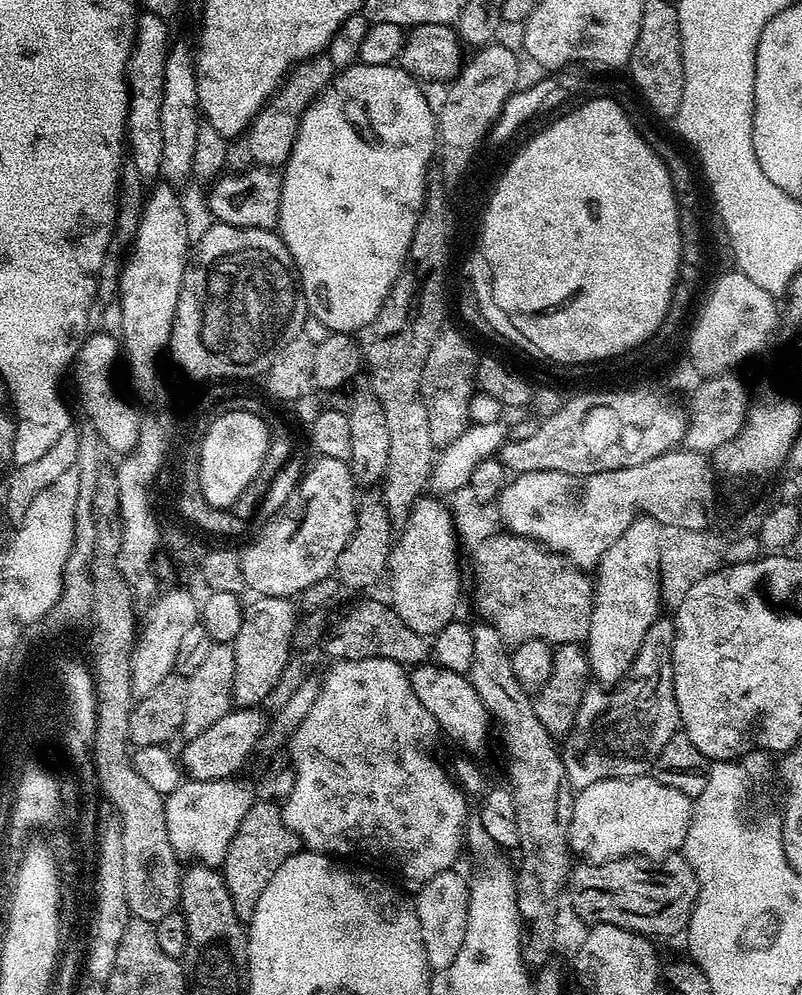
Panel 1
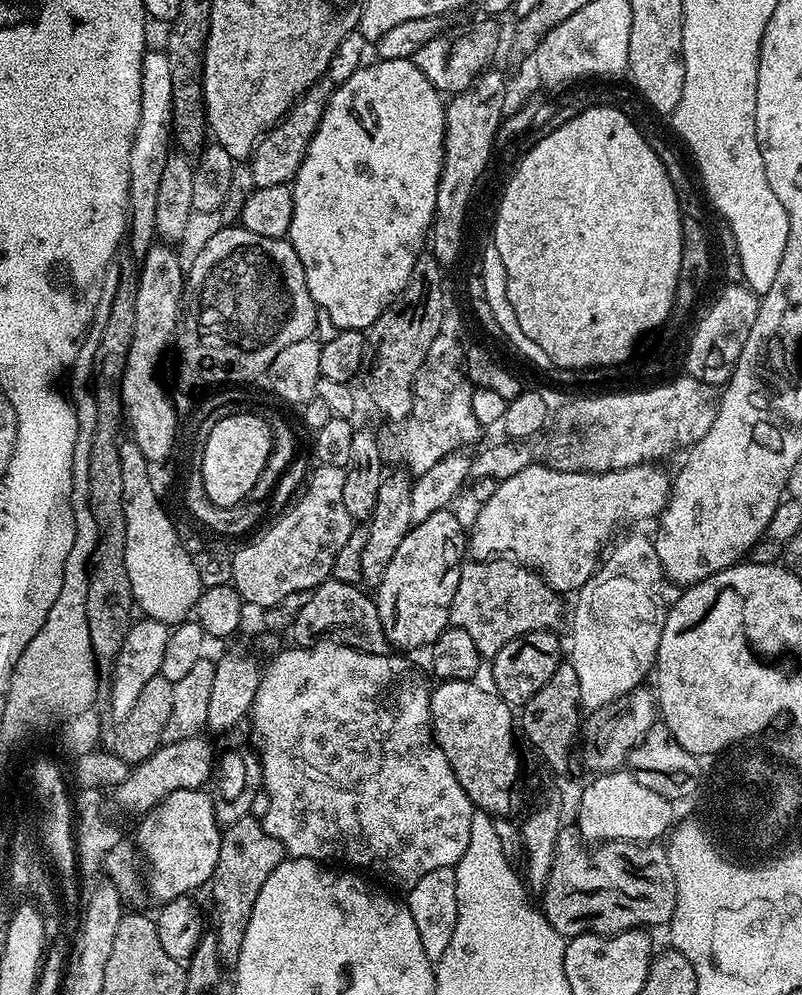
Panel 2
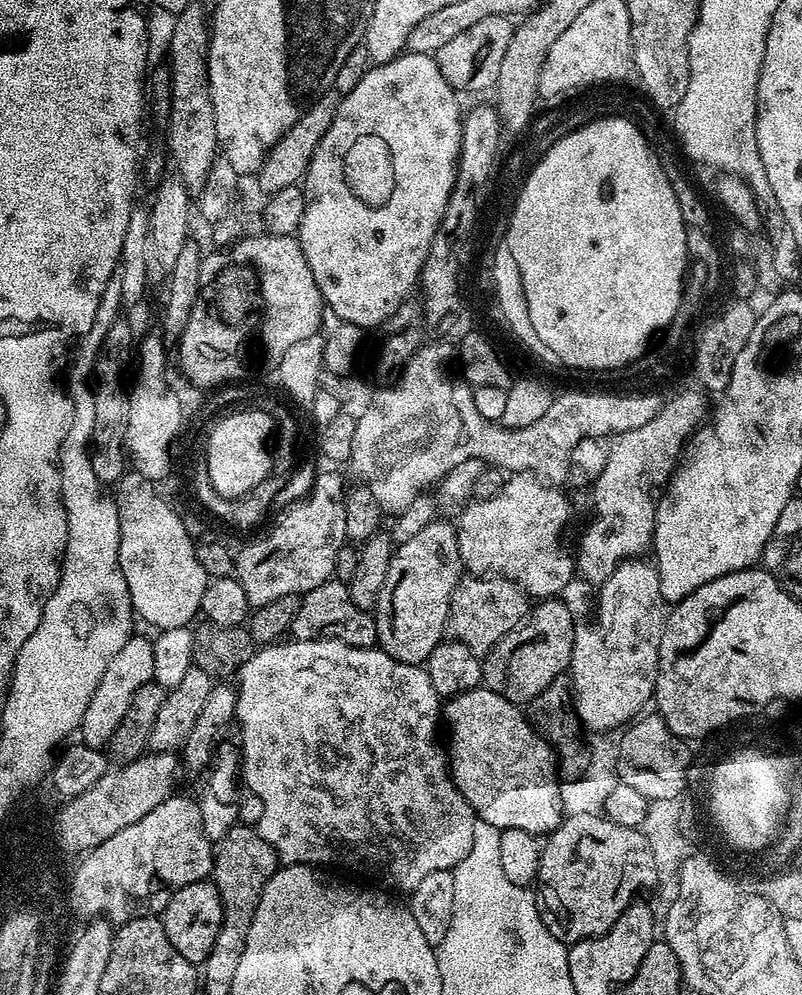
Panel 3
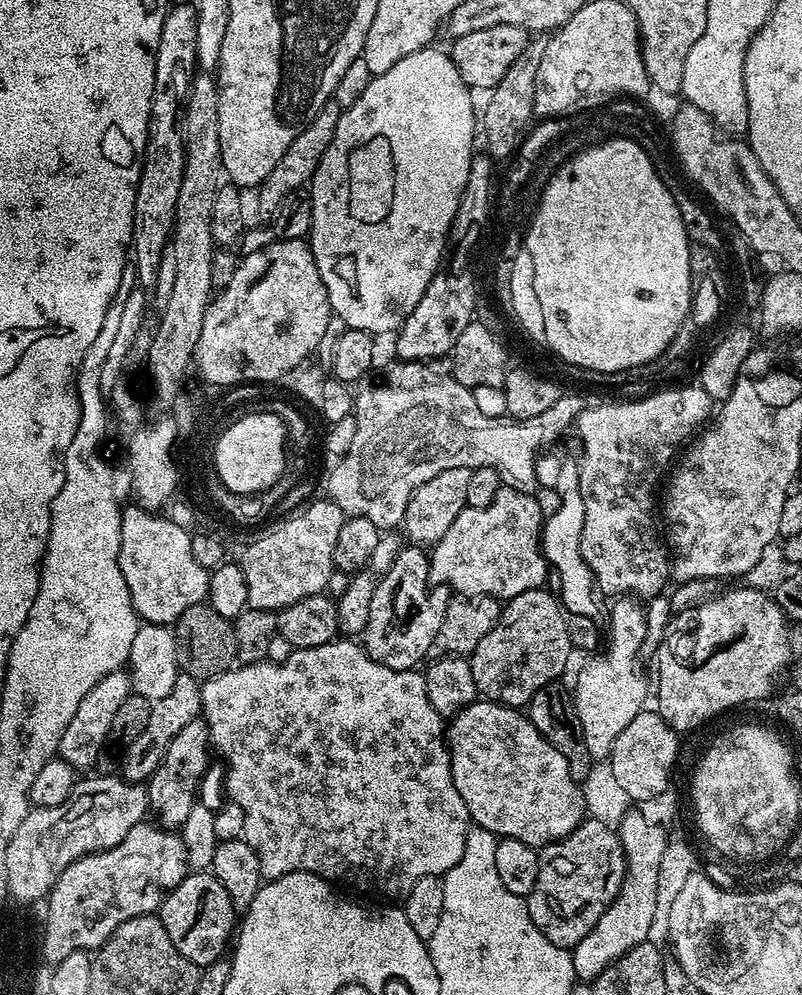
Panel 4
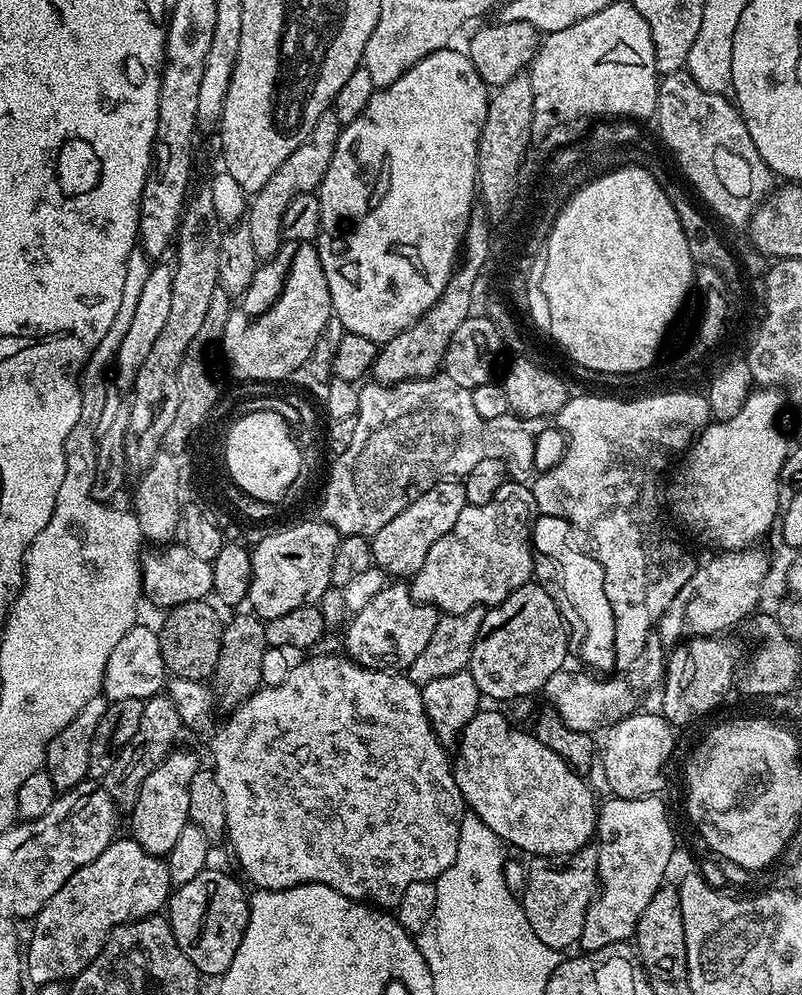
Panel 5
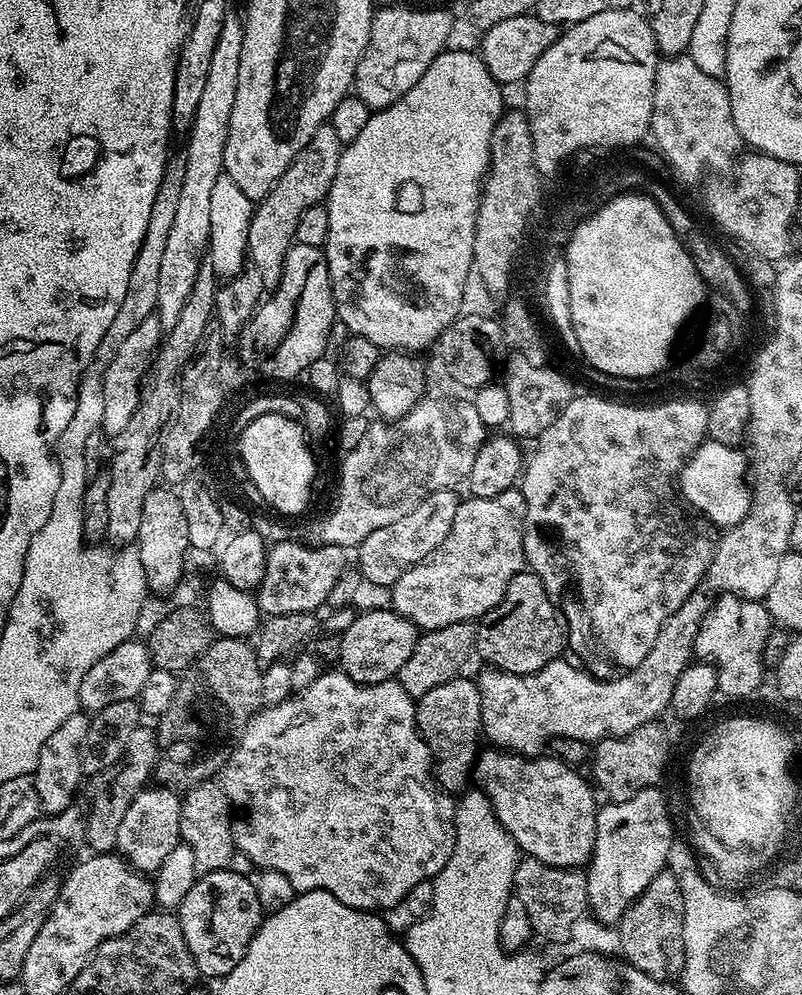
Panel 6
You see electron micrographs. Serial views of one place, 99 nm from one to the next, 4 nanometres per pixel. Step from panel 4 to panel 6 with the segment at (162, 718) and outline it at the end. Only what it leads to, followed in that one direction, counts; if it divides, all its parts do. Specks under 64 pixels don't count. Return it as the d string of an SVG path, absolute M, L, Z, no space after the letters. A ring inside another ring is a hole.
M141 726L134 730L134 734L130 734L122 758L118 758L114 766L100 773L95 781L97 784L96 793L92 796L92 809L90 807L87 809L84 824L84 840L92 847L93 853L108 854L115 849L118 825L122 822L126 810L130 810L130 802L134 802L141 788L149 783L157 759L155 731L151 727Z

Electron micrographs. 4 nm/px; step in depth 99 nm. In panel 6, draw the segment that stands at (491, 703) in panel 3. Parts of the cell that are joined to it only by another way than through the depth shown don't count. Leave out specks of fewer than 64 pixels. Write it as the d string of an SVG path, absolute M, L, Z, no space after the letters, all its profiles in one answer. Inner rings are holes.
M488 746L477 755L474 765L474 780L488 795L492 809L502 826L514 838L517 848L524 856L546 862L559 868L583 869L592 859L596 841L596 813L593 785L579 776L571 764L563 764L555 755L519 756L517 752L505 752L495 746Z

